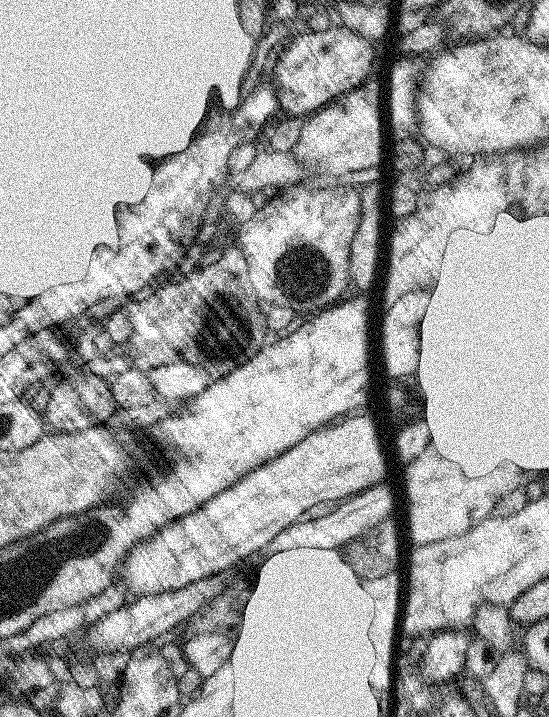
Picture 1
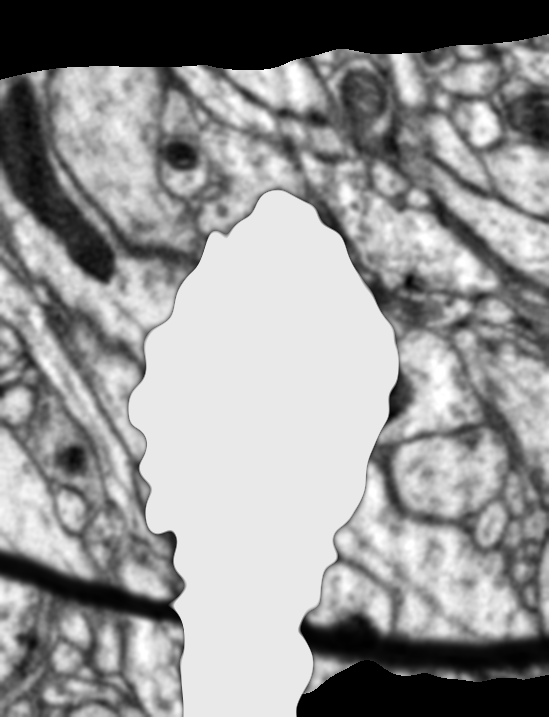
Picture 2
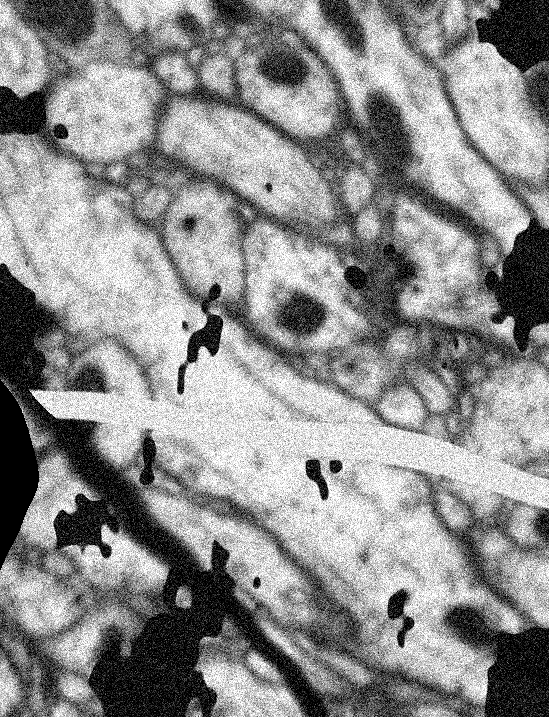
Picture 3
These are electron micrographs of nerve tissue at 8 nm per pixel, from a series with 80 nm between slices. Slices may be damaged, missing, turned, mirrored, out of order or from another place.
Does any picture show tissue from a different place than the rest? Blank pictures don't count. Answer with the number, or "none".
none

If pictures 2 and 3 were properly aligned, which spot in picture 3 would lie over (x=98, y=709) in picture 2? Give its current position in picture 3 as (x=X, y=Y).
(x=10, y=683)

